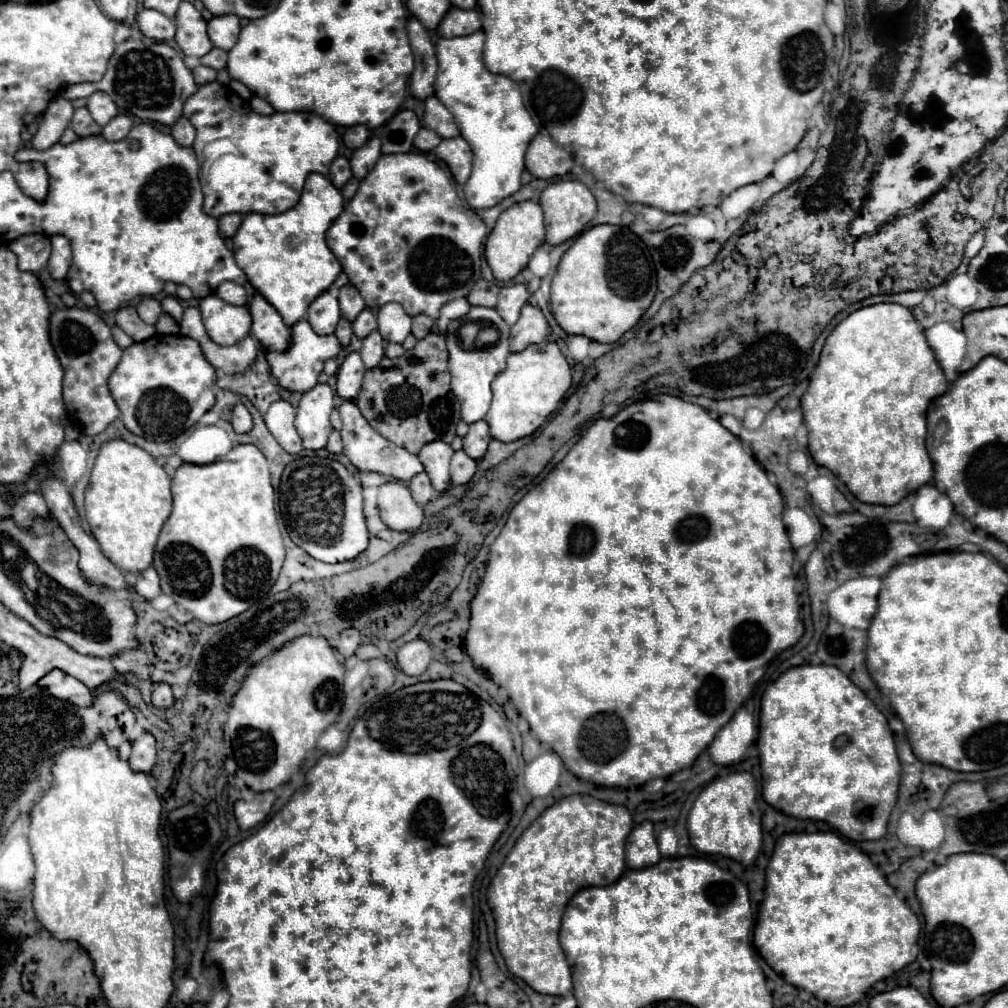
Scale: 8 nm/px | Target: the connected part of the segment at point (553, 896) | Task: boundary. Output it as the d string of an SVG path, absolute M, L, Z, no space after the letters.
M572 795L572 797L566 797L562 801L558 801L556 805L548 807L522 835L520 839L516 841L516 845L512 847L512 851L508 853L508 857L504 859L502 867L498 869L496 877L492 879L490 887L488 887L488 905L492 909L492 917L496 921L496 943L500 947L500 953L506 961L506 967L508 971L514 975L514 977L520 977L522 981L526 981L534 991L538 993L544 993L544 995L566 995L570 989L572 989L572 975L570 975L570 967L566 963L566 957L562 953L562 947L560 947L560 941L558 941L558 929L560 929L560 919L562 919L562 913L566 909L566 903L570 901L570 897L584 889L584 887L590 887L590 885L610 885L614 883L622 873L624 873L624 843L626 843L626 837L628 833L632 831L632 817L628 813L628 809L624 805L612 805L612 803L604 803L600 799L594 799L590 795Z

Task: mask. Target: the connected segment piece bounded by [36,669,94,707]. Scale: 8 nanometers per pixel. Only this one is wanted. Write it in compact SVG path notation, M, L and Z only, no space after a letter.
M52 669L48 675L44 675L44 679L40 679L40 683L36 683L40 687L44 687L44 693L56 697L56 699L64 699L72 705L78 707L90 707L92 705L92 691L80 683L78 679L72 679L70 675L64 675L64 671L56 671Z

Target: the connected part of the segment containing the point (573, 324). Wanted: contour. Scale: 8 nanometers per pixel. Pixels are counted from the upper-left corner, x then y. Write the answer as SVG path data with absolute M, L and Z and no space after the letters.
M596 225L580 233L562 255L552 279L550 309L566 333L584 335L598 343L614 343L640 321L656 289L652 257L640 237L628 227Z

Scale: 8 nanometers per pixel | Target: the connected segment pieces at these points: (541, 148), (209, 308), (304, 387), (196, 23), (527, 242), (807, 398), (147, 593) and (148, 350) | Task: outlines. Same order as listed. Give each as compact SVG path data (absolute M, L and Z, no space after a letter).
M544 131L538 133L528 151L526 151L526 169L540 179L550 179L550 177L564 177L570 173L574 167L572 155L556 145L552 137Z
M215 293L200 299L199 310L206 333L218 345L232 345L250 335L252 317L246 307L224 303Z
M298 321L292 327L292 343L286 351L266 351L266 361L272 369L272 377L276 383L288 391L306 393L318 383L318 375L324 369L326 359L336 357L340 351L340 343L336 335L316 335L308 321Z
M182 1L176 13L176 43L184 55L194 57L202 57L212 49L212 41L206 33L206 21L188 1Z
M522 201L522 203L516 203L512 205L510 209L506 209L492 233L488 235L486 239L486 247L484 247L484 253L486 253L486 261L494 273L494 277L498 281L510 281L514 279L520 269L524 269L528 265L528 259L530 255L544 243L544 219L542 219L542 207L534 201Z
M880 303L880 305L862 307L854 313L850 313L828 335L828 339L822 347L822 353L820 353L820 361L818 361L812 377L810 377L810 385L802 395L802 413L804 413L804 425L808 427L808 449L810 449L812 459L818 465L830 469L840 481L844 481L858 501L876 503L876 505L896 505L906 495L914 493L918 487L932 481L934 471L932 471L932 461L930 461L928 451L926 451L926 409L928 409L930 401L934 397L940 397L942 393L946 393L946 389L948 389L948 381L942 373L942 367L938 365L936 357L932 355L932 349L928 347L928 343L924 339L924 329L914 319L910 309L906 309L902 305L896 305L896 303Z
M152 567L142 571L142 573L138 573L138 575L134 575L134 591L140 597L148 599L148 601L152 601L158 595L162 595L162 591L160 591L160 577L156 575L156 571Z
M154 335L126 347L108 379L110 393L122 413L122 423L130 433L148 441L170 441L196 425L216 401L214 383L214 367L204 359L200 345L184 335Z

